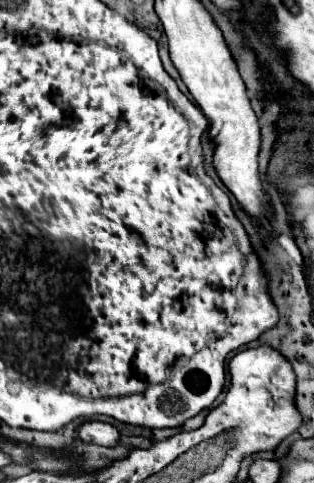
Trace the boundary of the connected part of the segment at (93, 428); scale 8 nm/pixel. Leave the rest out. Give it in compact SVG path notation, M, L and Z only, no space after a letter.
M99 420L83 422L77 432L83 442L91 442L99 446L115 446L119 442L119 432L115 430L115 426Z

